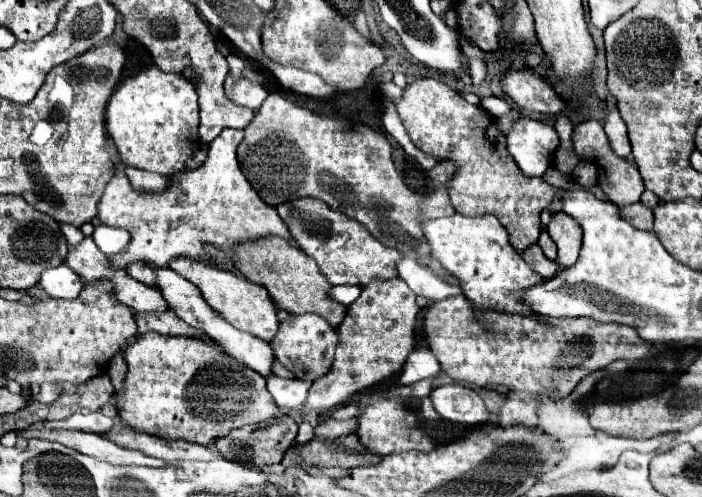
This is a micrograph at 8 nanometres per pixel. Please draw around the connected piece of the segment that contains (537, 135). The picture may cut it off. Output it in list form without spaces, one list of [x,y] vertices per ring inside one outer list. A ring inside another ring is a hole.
[[[520,117],[508,133],[508,153],[518,163],[524,177],[540,177],[554,162],[558,133],[552,125]]]

